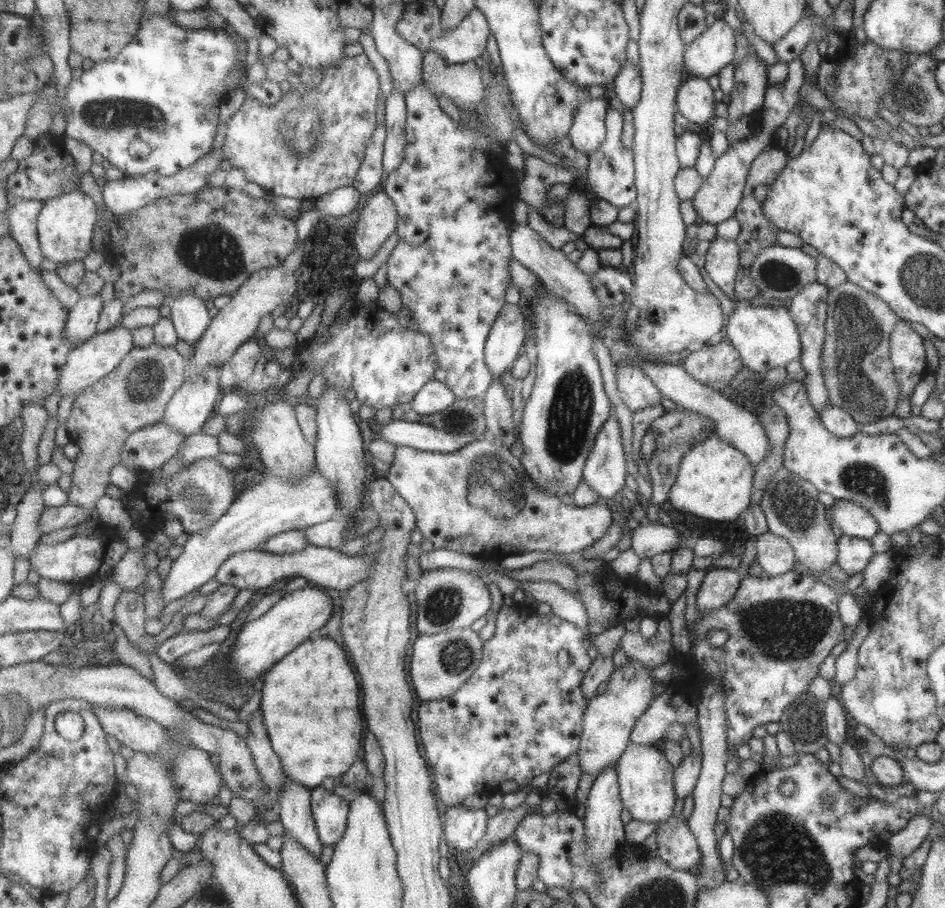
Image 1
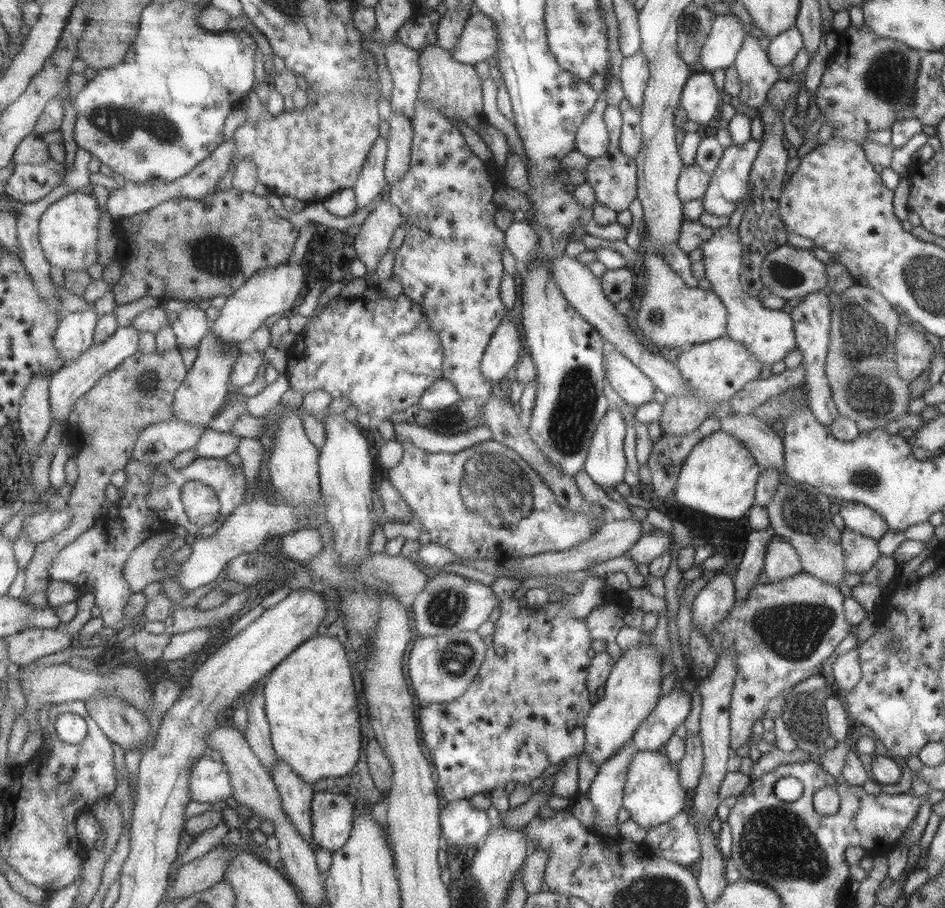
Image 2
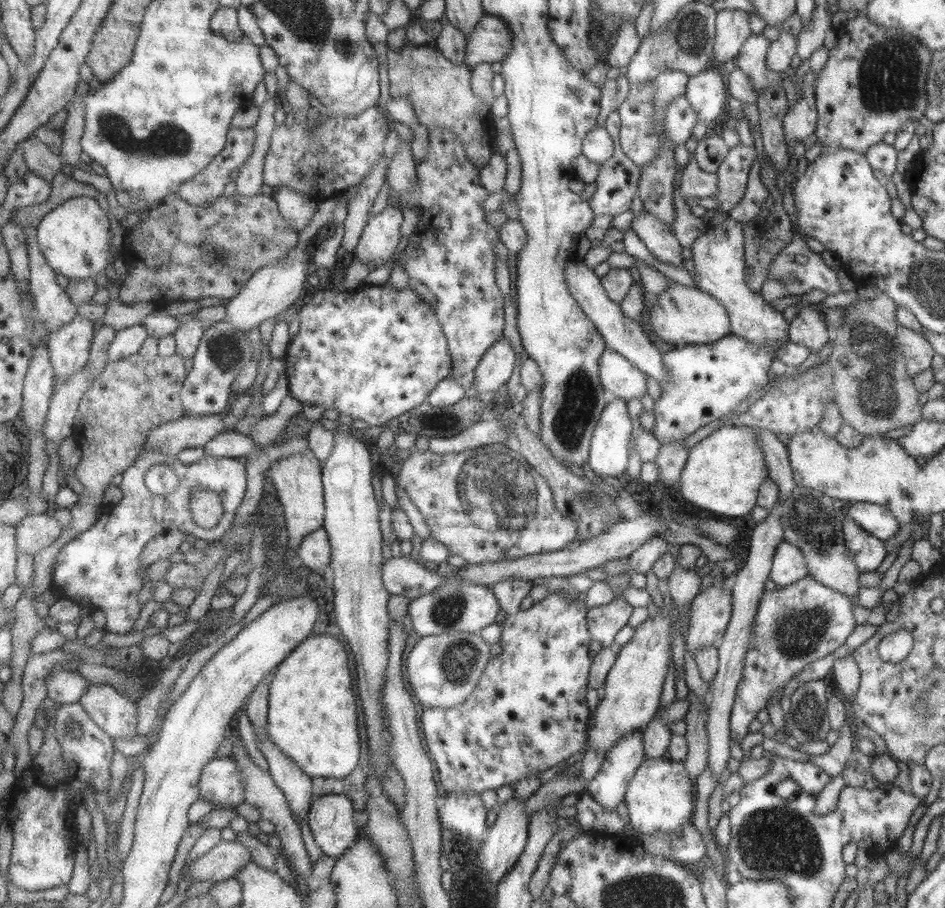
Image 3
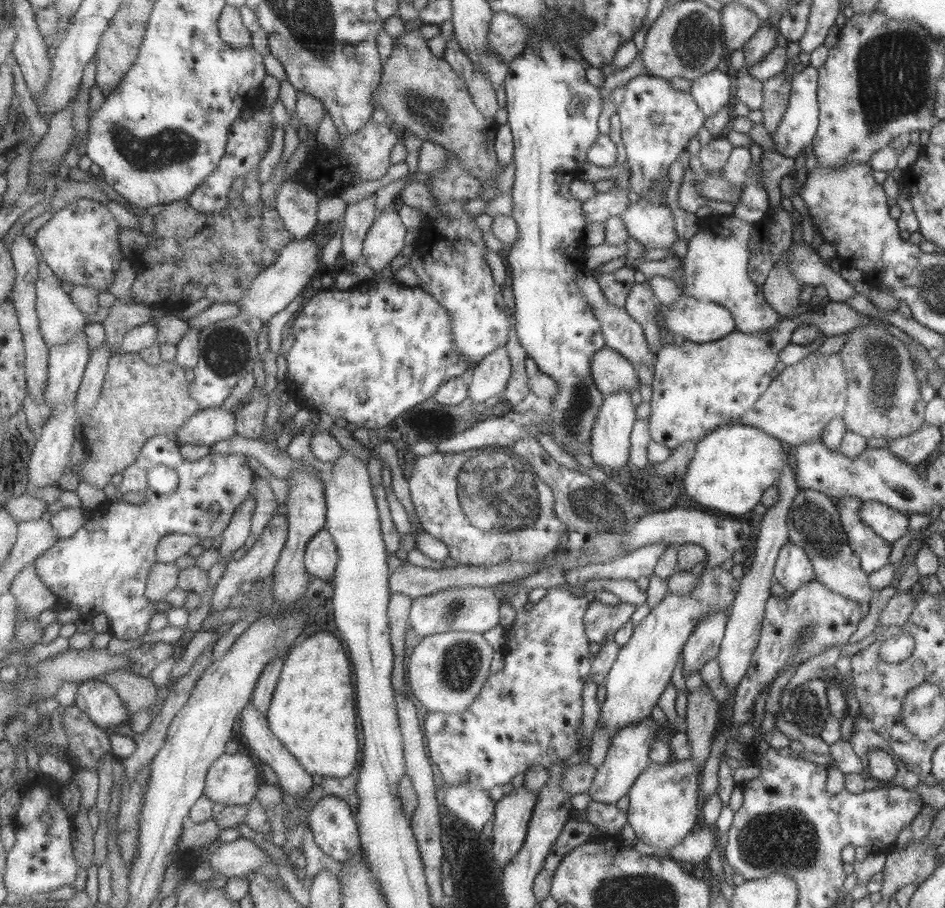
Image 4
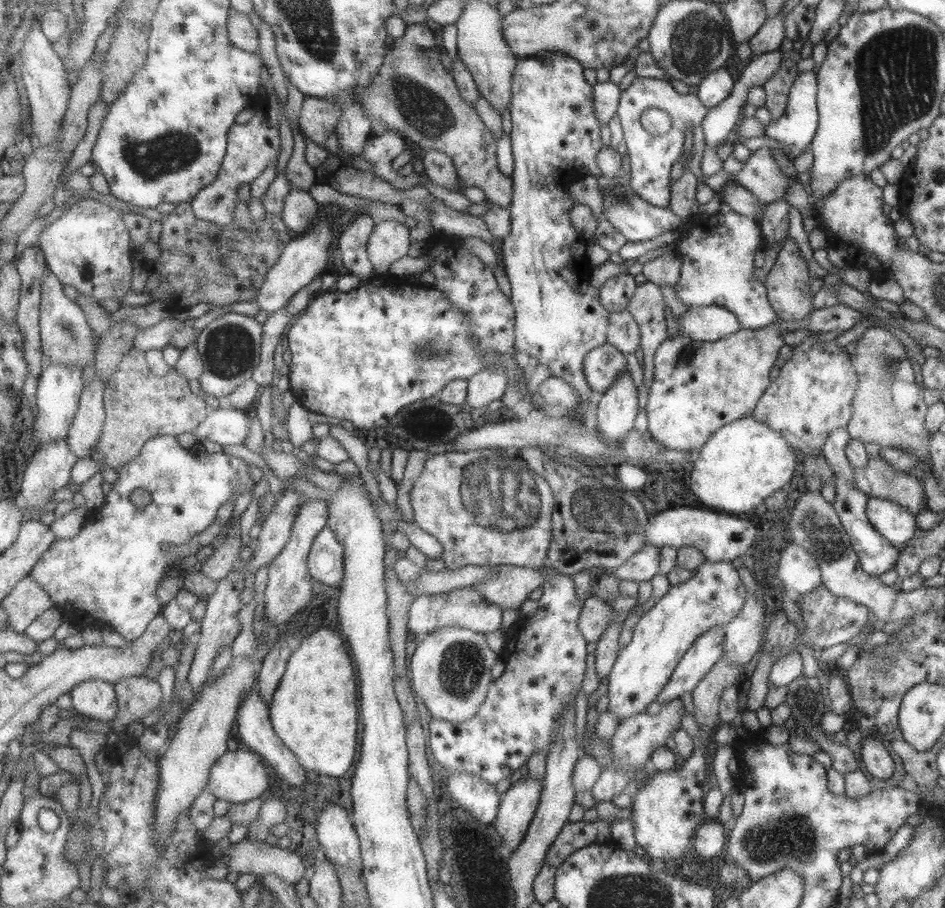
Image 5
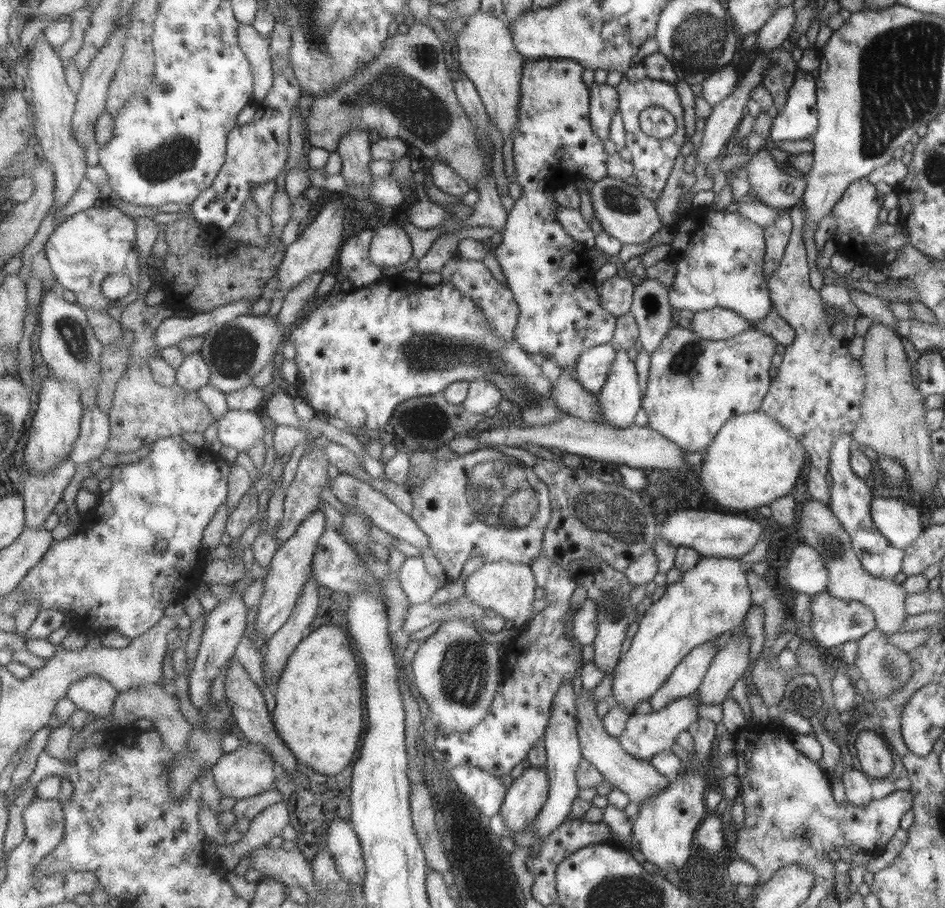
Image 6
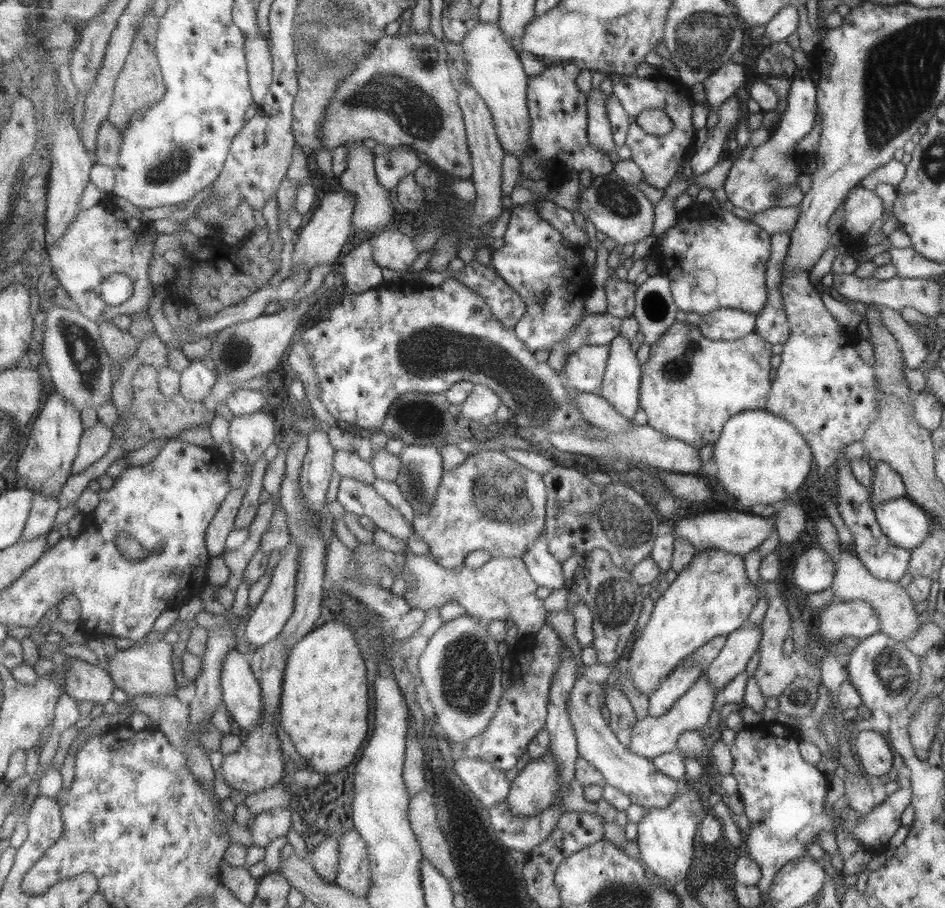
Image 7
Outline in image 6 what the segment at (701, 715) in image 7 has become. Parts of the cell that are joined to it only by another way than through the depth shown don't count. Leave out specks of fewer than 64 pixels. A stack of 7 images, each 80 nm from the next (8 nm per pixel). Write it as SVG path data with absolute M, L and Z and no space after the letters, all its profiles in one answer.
M697 690L688 694L686 697L681 697L666 704L657 712L651 714L631 714L625 723L625 729L621 736L617 736L617 742L621 746L621 750L633 759L649 761L655 754L671 749L671 745L675 743L675 738L680 733L687 731L687 727L691 723L701 719L697 717L697 706L700 704Z

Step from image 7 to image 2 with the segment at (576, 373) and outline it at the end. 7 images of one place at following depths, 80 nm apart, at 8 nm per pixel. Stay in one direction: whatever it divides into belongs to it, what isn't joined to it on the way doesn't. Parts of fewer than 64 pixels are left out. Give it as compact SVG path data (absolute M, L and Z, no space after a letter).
M607 348L604 366L604 377L624 403L639 406L653 400L655 386L623 354Z

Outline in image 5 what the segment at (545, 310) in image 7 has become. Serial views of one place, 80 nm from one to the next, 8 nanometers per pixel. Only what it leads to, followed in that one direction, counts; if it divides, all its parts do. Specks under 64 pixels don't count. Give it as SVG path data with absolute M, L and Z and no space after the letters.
M544 52L544 54L537 54L534 56L527 56L525 58L518 58L515 65L514 73L510 82L510 105L508 110L510 111L511 120L511 132L510 143L513 159L513 170L510 179L512 180L512 199L508 208L510 212L510 227L509 234L503 237L501 242L501 262L504 274L508 282L510 283L511 296L509 298L514 308L514 341L512 346L517 354L524 358L535 357L538 364L543 364L550 371L550 376L555 376L565 380L565 383L569 384L573 388L573 392L578 393L578 399L580 402L572 408L566 414L566 417L573 417L578 421L583 420L583 414L589 401L589 385L585 383L585 377L583 377L583 369L581 369L583 357L588 350L601 346L606 343L606 330L607 330L607 311L603 309L603 306L599 304L599 294L593 292L593 294L581 294L581 286L589 281L592 267L587 265L587 259L584 256L582 243L575 229L570 225L568 221L568 210L573 206L571 201L567 197L567 190L570 184L577 182L585 175L591 175L601 179L601 174L597 163L595 162L596 154L602 147L602 140L600 139L600 128L597 122L596 116L593 112L593 97L592 86L584 79L583 67L569 56L565 56L560 52Z

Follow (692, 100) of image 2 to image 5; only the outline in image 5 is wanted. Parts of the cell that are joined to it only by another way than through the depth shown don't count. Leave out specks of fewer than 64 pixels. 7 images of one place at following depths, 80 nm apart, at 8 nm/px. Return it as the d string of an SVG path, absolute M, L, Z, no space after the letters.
M718 68L710 72L697 84L698 89L696 95L704 107L708 110L719 104L733 88L735 78L729 74L729 71L724 68Z

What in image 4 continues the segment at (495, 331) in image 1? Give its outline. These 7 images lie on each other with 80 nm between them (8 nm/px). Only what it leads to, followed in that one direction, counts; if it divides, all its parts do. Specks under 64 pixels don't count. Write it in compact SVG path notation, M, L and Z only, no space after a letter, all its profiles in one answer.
M496 348L471 369L466 396L474 403L483 404L490 396L500 395L509 381L510 372L508 351Z

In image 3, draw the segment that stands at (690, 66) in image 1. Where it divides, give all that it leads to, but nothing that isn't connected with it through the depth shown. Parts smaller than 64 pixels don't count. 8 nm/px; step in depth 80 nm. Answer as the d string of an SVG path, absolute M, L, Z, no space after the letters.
M724 8L717 11L715 24L711 68L716 68L736 57L739 49L751 34L748 12L740 9L729 10Z

